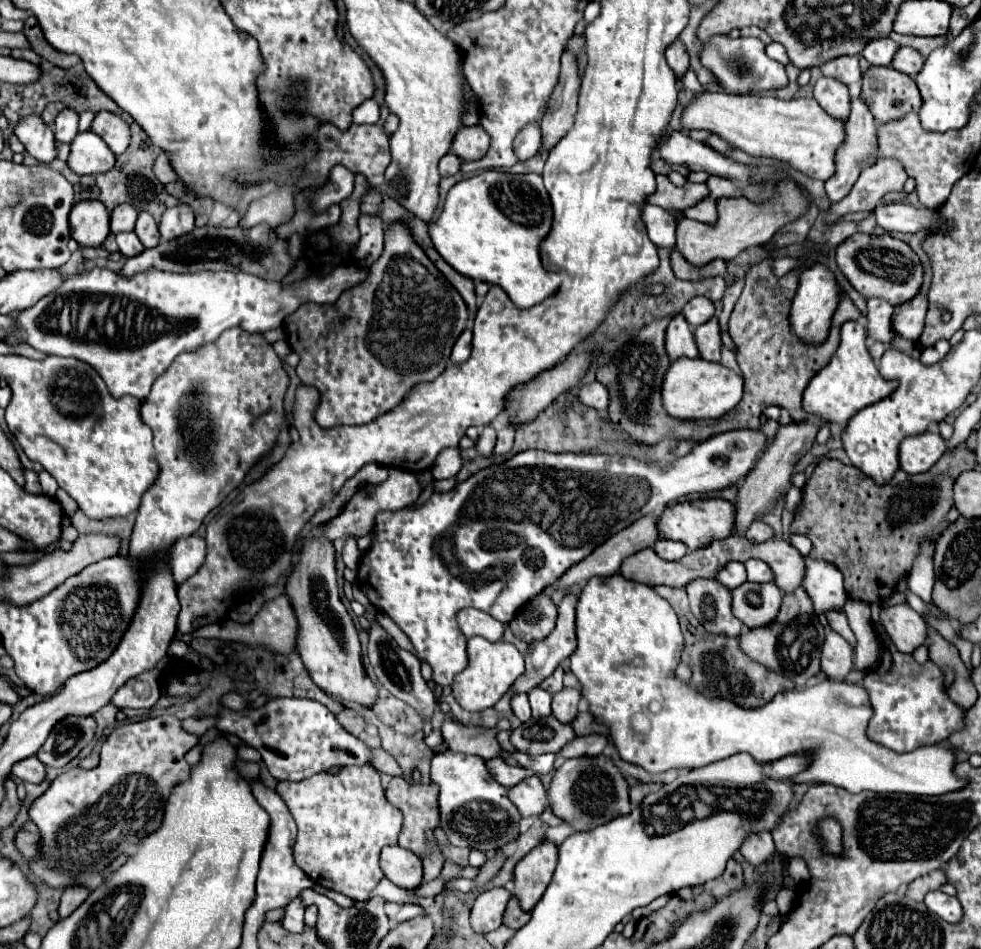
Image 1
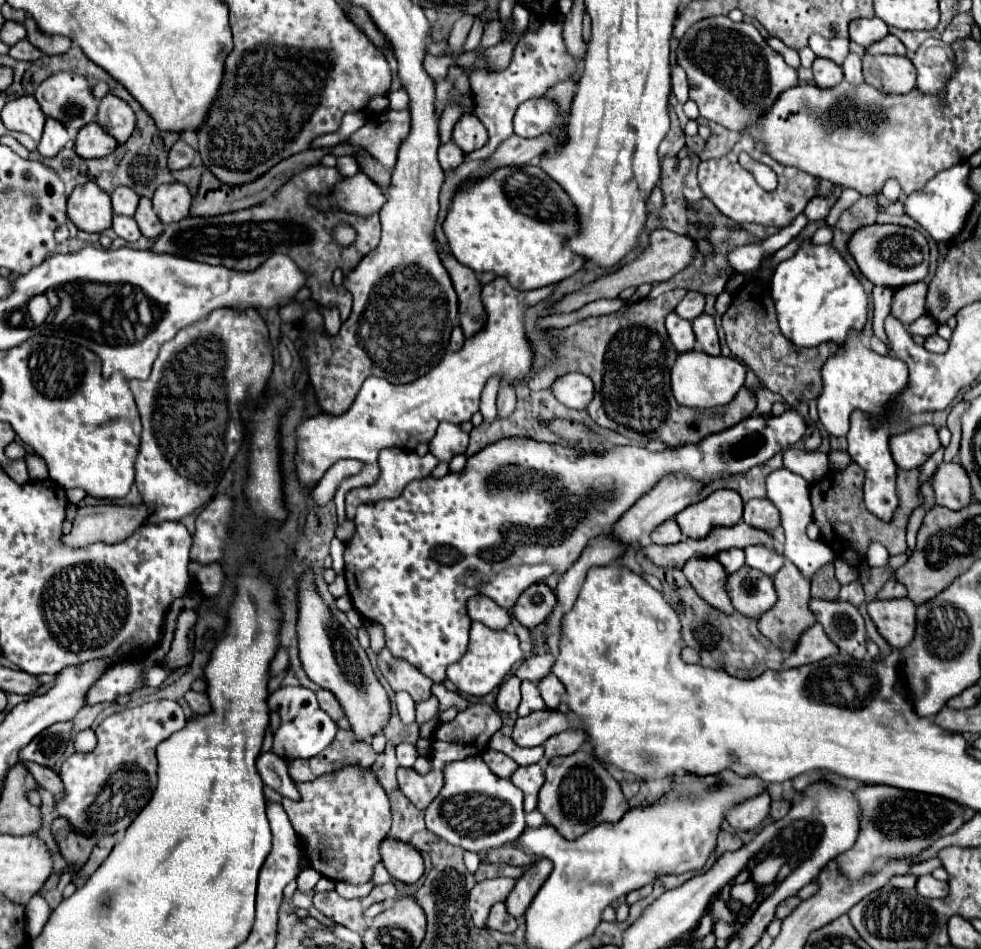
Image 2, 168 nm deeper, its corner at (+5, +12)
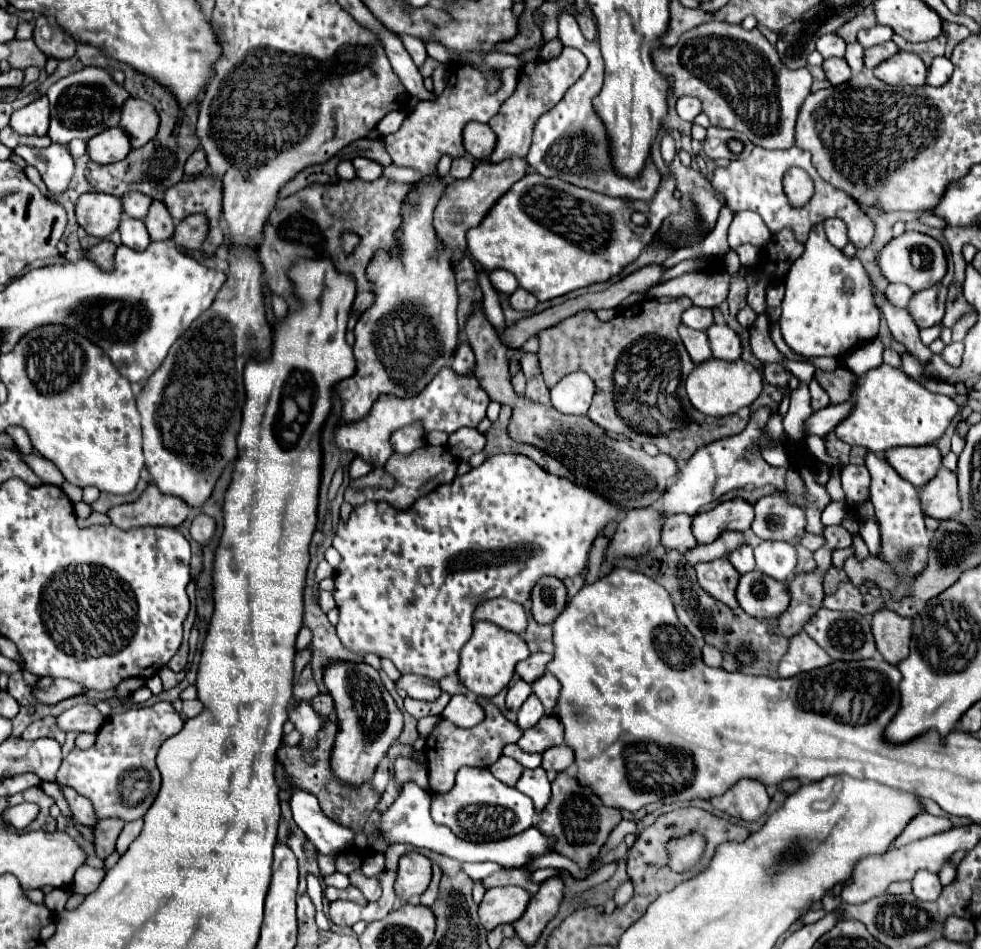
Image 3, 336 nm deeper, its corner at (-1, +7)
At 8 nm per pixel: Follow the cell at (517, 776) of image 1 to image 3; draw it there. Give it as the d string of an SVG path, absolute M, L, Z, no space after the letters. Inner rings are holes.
M500 757L492 767L490 767L490 773L496 777L496 779L500 779L502 783L506 783L506 785L516 785L516 781L520 779L520 775L522 775L522 767L520 767L520 763L516 763L514 759L510 759L510 757Z

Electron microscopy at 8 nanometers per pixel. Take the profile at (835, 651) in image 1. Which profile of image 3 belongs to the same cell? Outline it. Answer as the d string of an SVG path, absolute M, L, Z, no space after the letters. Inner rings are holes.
M802 631L790 639L790 647L778 667L778 677L788 679L788 677L798 675L800 671L806 673L812 669L826 667L828 663L830 663L830 659L828 659L826 651L822 651L822 647L818 643L814 643L814 639Z

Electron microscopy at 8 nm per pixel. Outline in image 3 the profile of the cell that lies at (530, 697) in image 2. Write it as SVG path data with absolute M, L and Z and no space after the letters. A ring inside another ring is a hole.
M530 695L524 705L518 711L518 725L522 729L530 729L538 723L538 719L544 715L544 707L540 703L540 699L536 699L536 695Z

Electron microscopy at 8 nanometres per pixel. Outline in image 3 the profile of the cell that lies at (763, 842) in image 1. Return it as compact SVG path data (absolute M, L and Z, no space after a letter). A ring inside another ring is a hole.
M740 779L724 795L710 799L710 803L728 815L756 821L768 809L770 797L760 781Z

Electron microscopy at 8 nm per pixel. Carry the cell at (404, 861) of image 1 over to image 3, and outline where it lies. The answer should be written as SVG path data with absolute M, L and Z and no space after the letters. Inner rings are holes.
M404 853L398 863L398 877L394 891L402 901L408 901L412 895L422 895L430 883L432 867L430 859L420 853Z

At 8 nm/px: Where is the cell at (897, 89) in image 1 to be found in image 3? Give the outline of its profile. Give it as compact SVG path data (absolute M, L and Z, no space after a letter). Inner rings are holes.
M896 53L874 69L874 75L888 85L920 87L926 83L926 65L916 53Z

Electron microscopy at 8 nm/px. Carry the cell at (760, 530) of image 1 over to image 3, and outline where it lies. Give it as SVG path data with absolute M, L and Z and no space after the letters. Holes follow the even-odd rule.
M772 493L754 505L756 517L752 531L764 541L794 541L800 531L806 531L804 507L792 503L782 493Z

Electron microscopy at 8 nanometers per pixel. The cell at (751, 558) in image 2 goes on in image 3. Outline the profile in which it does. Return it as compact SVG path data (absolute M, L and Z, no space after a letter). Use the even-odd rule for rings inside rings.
M762 541L754 549L754 557L756 569L776 581L786 581L792 577L798 563L796 547L786 541Z

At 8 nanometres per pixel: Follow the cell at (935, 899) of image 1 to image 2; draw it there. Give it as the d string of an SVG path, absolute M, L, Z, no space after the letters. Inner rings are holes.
M926 874L926 876L918 878L916 890L918 890L918 894L922 894L926 898L946 898L948 896L948 882L940 882L932 874Z

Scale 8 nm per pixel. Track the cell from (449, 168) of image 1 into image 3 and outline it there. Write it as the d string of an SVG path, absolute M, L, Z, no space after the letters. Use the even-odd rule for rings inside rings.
M454 159L452 161L452 169L450 169L450 175L454 179L466 179L474 169L474 163L468 161L468 159Z

